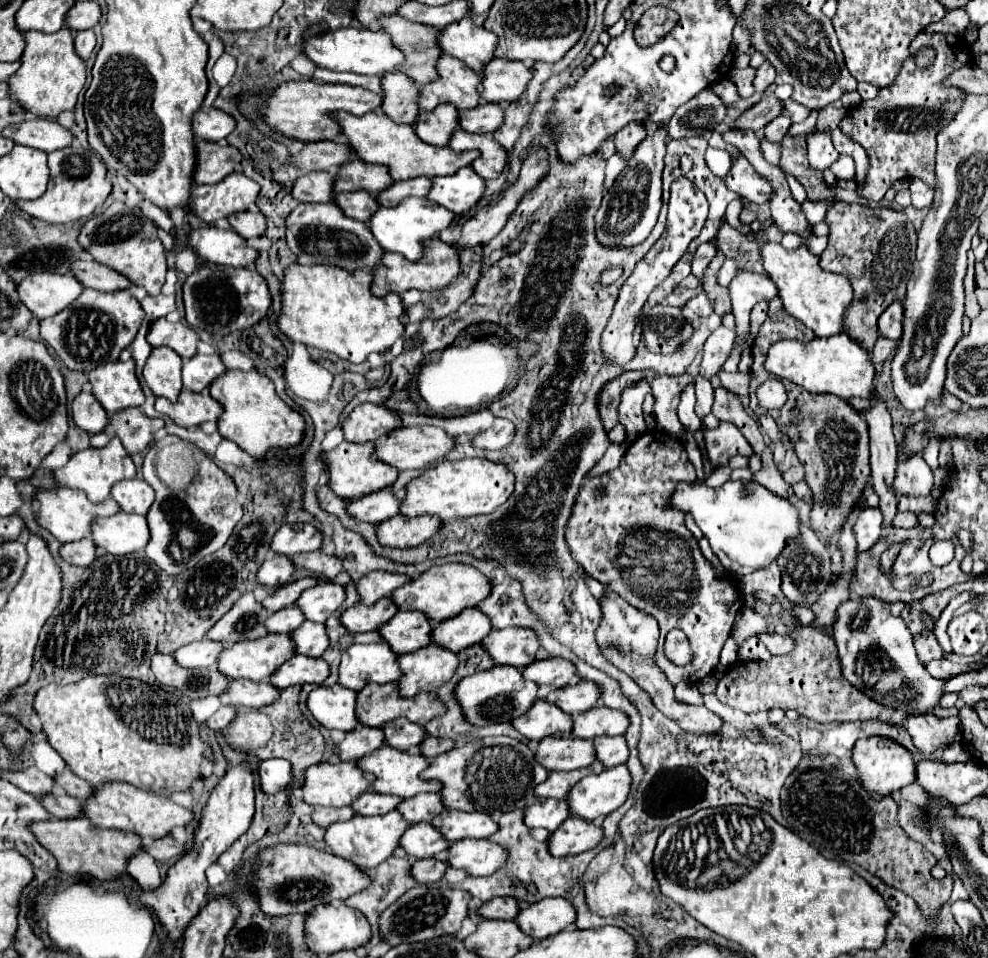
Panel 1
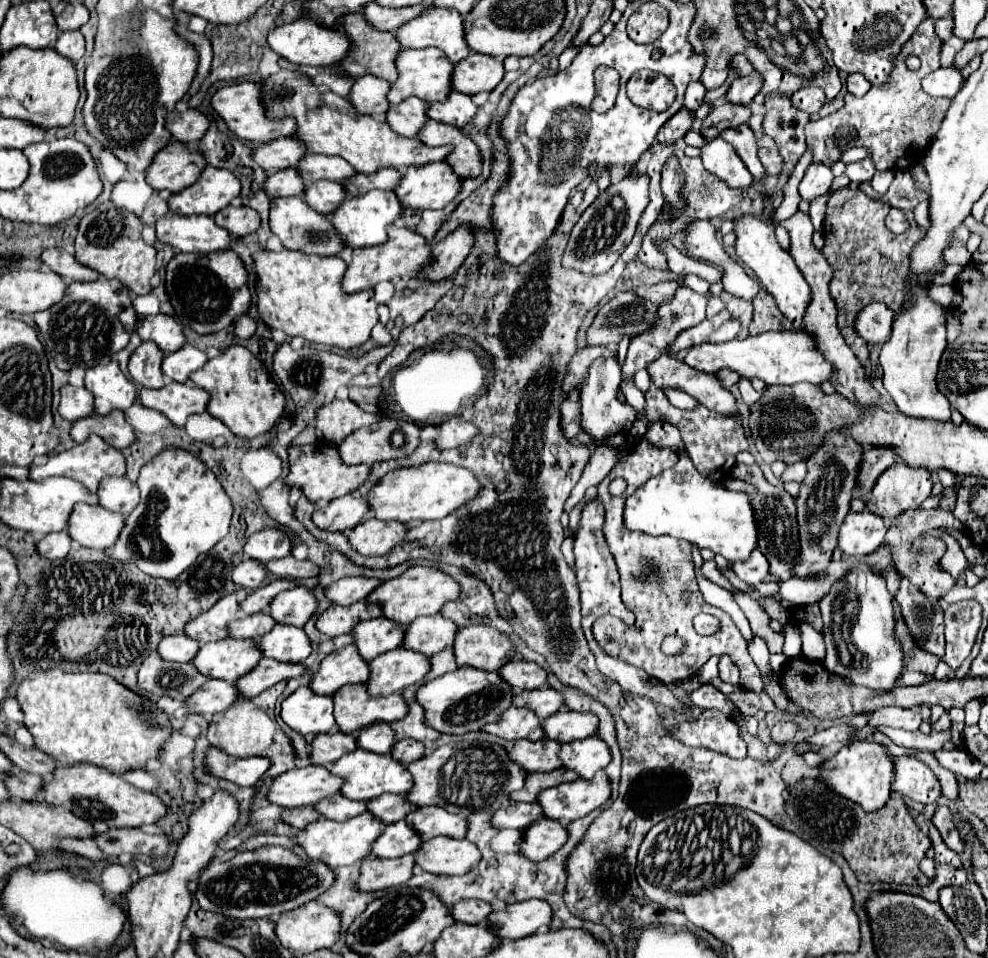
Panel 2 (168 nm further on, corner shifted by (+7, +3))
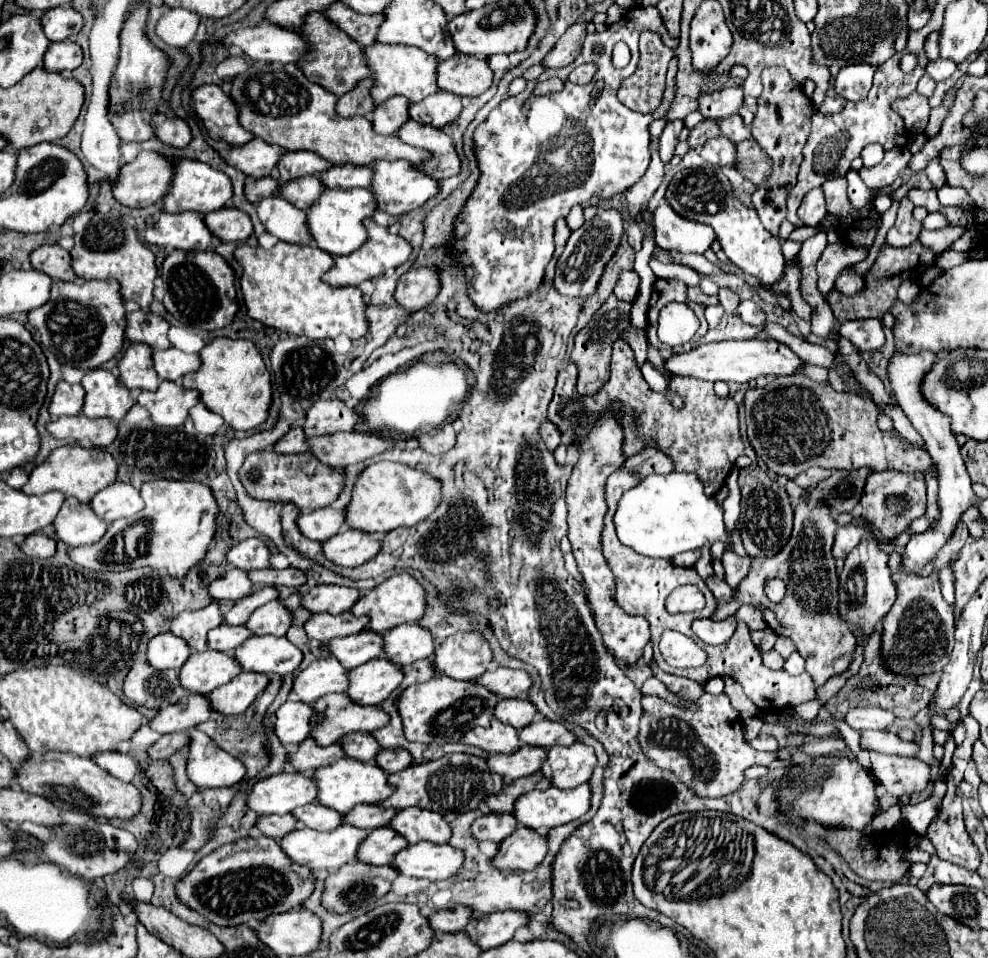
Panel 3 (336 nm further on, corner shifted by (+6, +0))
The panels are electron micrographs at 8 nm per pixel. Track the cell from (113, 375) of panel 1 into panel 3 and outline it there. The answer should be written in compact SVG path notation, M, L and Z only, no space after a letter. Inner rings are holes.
M106 369L88 371L82 377L82 387L86 391L82 413L86 417L108 417L118 423L136 403L132 391Z

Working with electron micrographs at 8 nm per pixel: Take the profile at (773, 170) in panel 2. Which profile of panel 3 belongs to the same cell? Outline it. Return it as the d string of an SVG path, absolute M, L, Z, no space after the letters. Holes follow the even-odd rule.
M754 139L738 143L736 153L738 153L738 171L742 173L744 179L752 181L754 185L762 185L764 181L768 181L772 173L772 159L768 159L766 151Z

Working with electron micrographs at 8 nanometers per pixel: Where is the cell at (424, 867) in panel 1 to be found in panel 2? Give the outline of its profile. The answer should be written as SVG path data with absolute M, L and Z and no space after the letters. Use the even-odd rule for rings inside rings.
M413 854L393 858L393 860L381 860L381 858L367 858L361 862L359 868L359 880L355 882L355 888L367 890L367 892L377 892L377 890L387 890L391 886L405 884L411 878L413 870Z

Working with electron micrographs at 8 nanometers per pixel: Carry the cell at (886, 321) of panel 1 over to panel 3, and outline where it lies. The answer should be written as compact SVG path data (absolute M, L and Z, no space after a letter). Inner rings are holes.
M856 319L844 321L838 333L850 339L860 351L876 351L884 345L884 325L882 319Z

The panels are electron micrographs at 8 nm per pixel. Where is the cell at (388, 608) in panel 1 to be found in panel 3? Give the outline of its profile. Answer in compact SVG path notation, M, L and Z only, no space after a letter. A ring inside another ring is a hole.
M344 611L340 615L312 615L304 625L304 631L310 639L318 639L322 643L356 633L368 627L368 617L356 617L352 611Z

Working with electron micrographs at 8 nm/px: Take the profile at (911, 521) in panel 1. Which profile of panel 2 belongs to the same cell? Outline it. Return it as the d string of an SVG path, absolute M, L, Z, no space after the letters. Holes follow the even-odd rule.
M940 528L928 530L923 536L940 536L944 540L947 550L941 558L940 564L957 582L960 573L971 565L966 560L958 541L951 535L944 533Z

